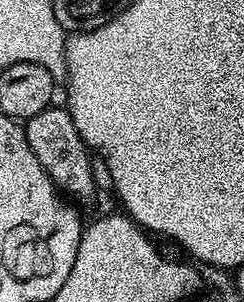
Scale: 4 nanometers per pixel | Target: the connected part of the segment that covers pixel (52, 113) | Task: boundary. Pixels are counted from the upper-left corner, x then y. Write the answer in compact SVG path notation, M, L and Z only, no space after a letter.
M58 107L40 110L40 114L25 121L28 146L32 146L32 154L36 154L40 166L44 166L48 178L52 178L58 189L75 201L86 200L94 192L95 161L92 159L91 149L80 138L80 130L76 130L76 122L72 122L69 111L65 107Z

